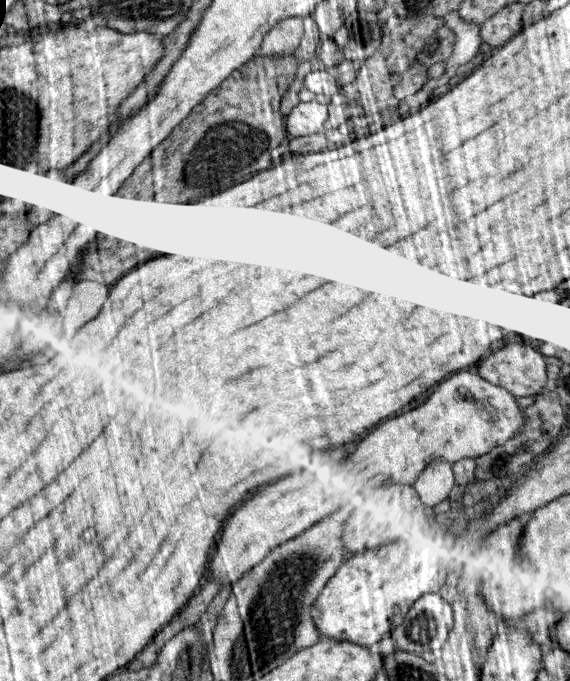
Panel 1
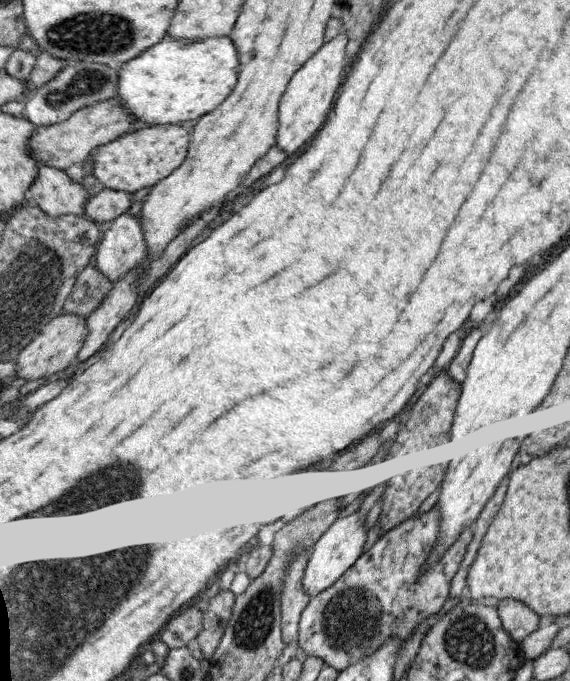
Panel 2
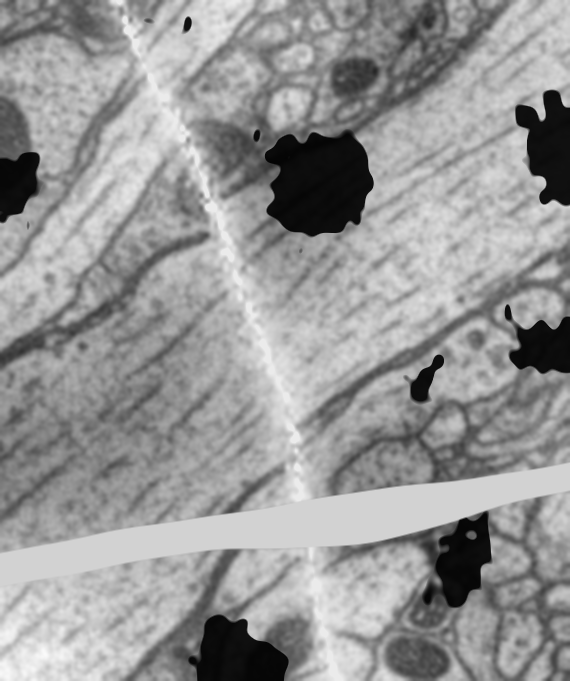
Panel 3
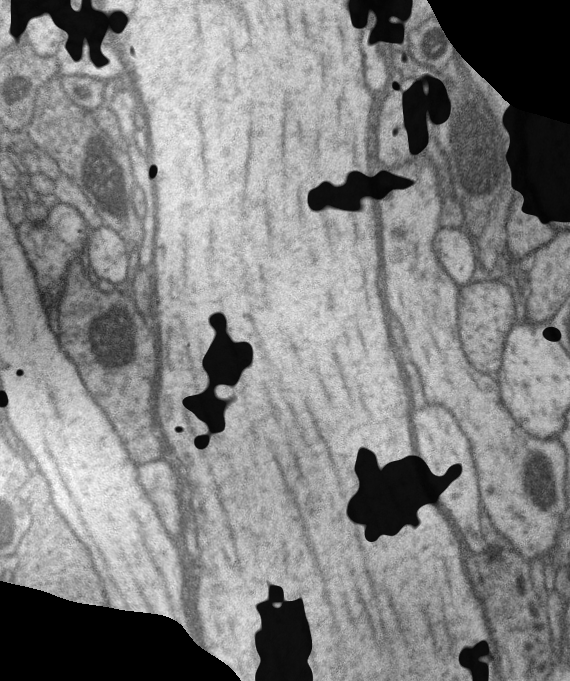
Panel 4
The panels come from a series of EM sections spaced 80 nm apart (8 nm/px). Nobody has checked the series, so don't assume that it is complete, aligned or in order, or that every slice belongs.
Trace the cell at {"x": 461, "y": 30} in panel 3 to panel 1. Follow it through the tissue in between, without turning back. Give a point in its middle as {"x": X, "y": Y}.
{"x": 467, "y": 35}

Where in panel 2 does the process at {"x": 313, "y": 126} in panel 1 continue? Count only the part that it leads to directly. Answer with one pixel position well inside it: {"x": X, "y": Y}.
{"x": 343, "y": 542}

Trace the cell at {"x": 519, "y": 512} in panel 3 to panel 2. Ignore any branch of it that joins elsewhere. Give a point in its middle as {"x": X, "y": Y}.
{"x": 57, "y": 192}

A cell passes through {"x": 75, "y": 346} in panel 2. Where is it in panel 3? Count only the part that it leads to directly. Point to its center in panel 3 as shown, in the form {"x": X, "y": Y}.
{"x": 535, "y": 315}

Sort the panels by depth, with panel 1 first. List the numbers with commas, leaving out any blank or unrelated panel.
1, 3, 4, 2

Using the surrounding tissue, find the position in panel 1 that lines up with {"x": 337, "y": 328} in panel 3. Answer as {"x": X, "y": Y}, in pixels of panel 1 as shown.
{"x": 337, "y": 369}

